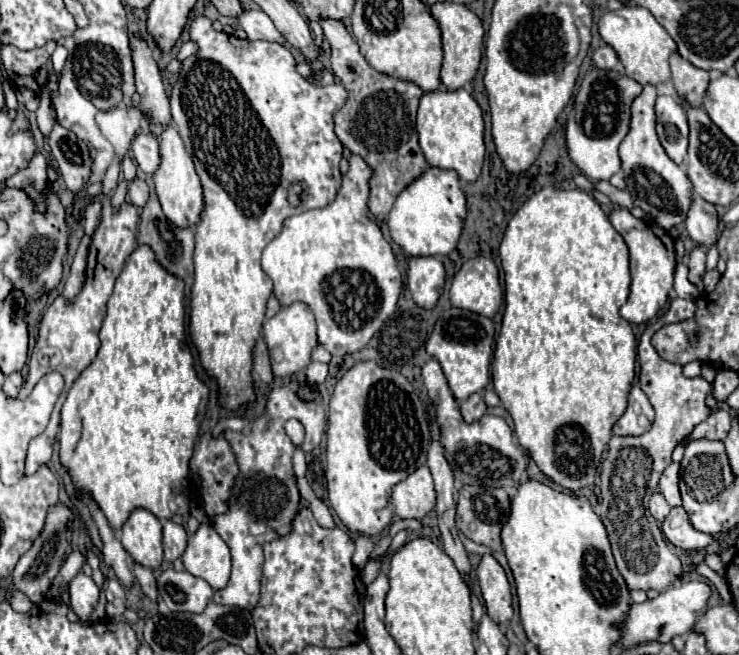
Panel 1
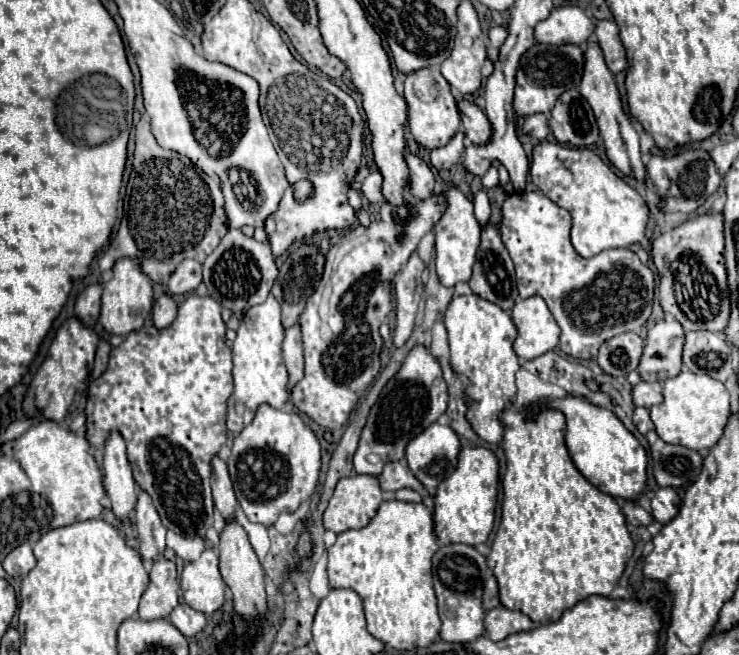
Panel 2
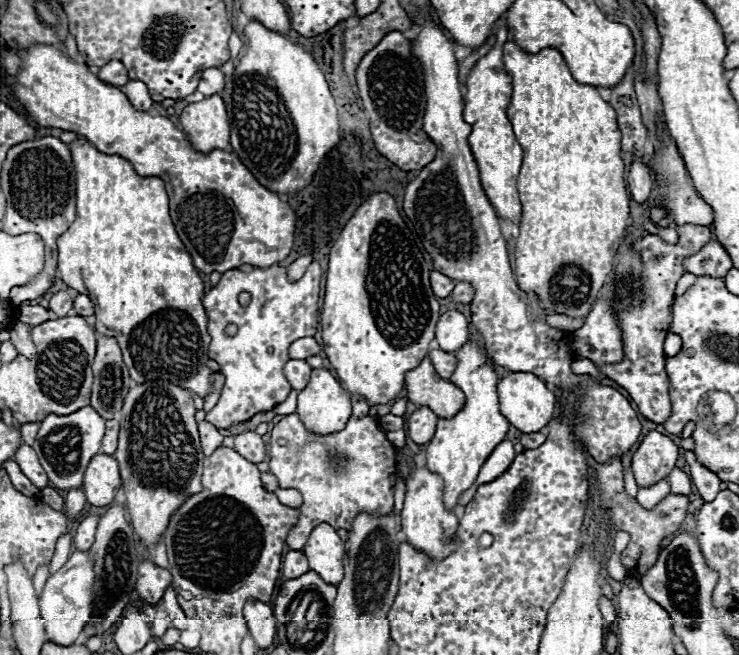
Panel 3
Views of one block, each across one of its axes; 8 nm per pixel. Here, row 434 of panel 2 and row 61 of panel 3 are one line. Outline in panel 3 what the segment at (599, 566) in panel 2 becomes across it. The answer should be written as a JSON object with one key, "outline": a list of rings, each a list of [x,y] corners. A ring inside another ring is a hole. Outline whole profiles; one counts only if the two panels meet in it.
{"outline":[[[510,40],[504,44],[504,68],[512,76],[508,118],[520,146],[524,148],[524,162],[518,176],[522,222],[514,252],[518,286],[524,292],[536,292],[546,310],[566,316],[588,316],[598,290],[614,270],[612,260],[630,218],[630,194],[624,184],[616,110],[602,100],[594,86],[576,82],[562,54],[554,48],[542,48],[540,52],[530,54]]]}

